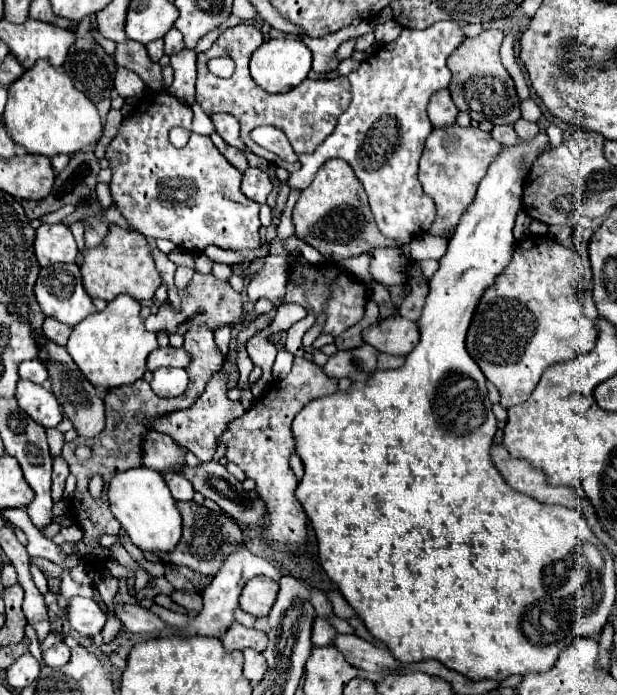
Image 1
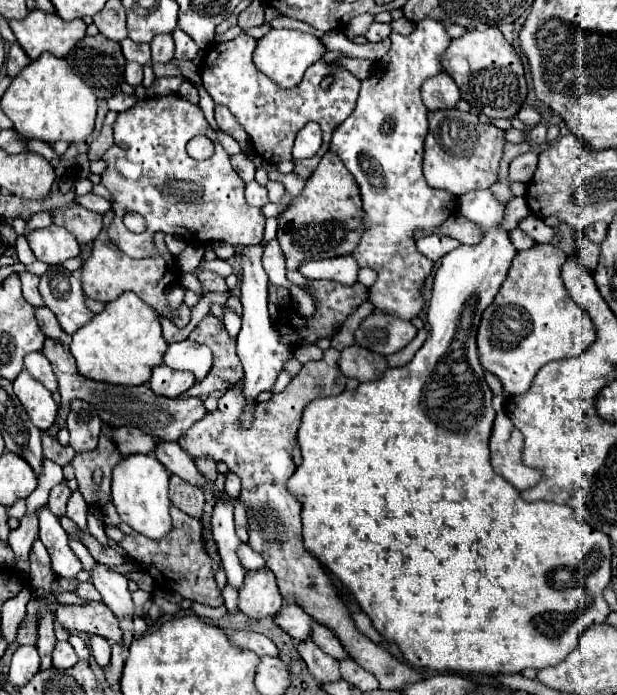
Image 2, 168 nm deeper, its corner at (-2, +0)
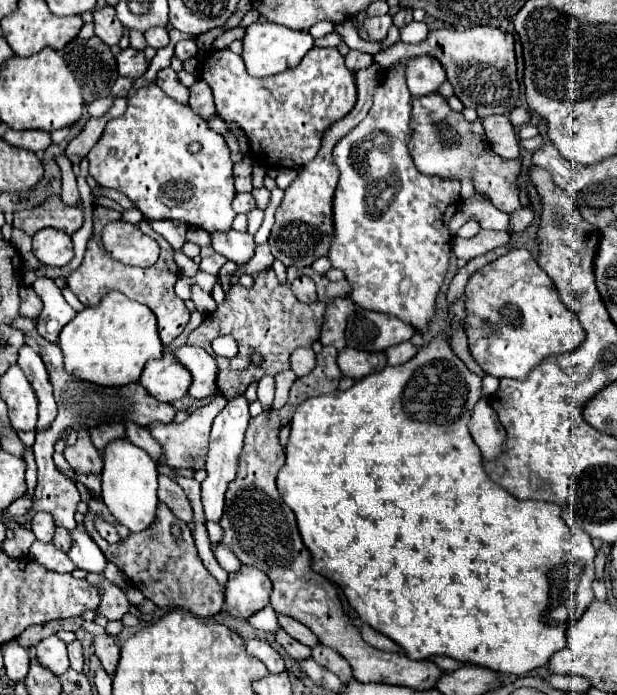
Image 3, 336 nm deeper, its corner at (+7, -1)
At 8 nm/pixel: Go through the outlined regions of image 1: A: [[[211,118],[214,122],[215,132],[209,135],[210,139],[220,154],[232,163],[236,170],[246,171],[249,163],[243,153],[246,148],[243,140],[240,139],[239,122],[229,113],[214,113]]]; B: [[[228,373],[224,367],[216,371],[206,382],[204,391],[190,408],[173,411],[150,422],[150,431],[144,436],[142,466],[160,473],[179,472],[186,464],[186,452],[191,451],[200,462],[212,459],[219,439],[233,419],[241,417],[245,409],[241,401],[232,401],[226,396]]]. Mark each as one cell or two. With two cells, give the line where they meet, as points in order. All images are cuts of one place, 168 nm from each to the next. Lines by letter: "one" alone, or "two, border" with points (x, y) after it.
A: two, border (214, 132), (217, 132), (229, 144), (242, 150)
B: two, border (151, 428), (169, 435), (181, 447), (187, 450)

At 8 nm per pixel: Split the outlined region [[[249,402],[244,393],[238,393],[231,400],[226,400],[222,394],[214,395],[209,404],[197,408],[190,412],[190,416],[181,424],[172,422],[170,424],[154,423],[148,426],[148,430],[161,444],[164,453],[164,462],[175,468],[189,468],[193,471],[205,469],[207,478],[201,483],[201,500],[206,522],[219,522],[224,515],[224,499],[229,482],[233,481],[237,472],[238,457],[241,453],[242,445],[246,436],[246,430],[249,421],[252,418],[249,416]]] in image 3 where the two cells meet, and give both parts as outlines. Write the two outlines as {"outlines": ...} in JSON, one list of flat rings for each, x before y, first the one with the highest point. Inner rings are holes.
{"outlines":[[[222,394,214,395,209,404,190,412,190,416,181,424,172,422,170,424,154,423,148,426,148,430,161,444,164,453,164,462,175,468,189,468,193,471,205,469,206,459,209,451,210,430,216,416,225,409,227,400]],[[238,393,227,401,225,409,215,417,210,430,209,451,206,459,205,471,207,478,201,483,201,500,206,522,219,522,224,515,224,499,229,482,233,481,237,472,238,457,246,436,249,421,249,402,244,393]]]}

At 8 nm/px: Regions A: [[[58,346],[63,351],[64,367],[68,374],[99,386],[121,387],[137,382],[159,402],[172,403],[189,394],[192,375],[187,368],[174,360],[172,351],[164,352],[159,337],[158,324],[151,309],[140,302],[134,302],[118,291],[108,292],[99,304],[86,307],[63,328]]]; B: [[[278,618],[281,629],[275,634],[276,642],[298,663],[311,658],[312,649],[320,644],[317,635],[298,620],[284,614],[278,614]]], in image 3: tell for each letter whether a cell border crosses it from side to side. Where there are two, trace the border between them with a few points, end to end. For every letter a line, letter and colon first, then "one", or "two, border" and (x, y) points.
A: two, border (164, 352), (158, 359), (149, 359), (144, 364), (138, 383)
B: two, border (281, 629), (284, 629), (293, 638), (311, 649)

